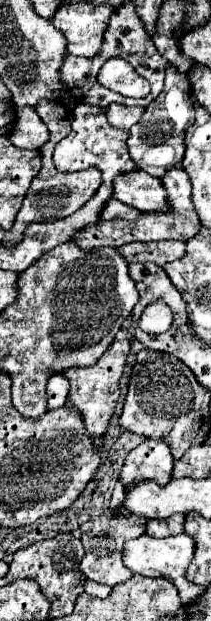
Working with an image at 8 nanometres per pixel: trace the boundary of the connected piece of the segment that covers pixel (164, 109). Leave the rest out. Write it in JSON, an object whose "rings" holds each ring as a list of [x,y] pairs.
{"rings":[[[169,63],[165,73],[163,93],[145,109],[141,121],[133,125],[129,131],[129,139],[127,139],[129,155],[141,171],[147,171],[153,177],[161,177],[165,171],[169,171],[183,159],[185,131],[193,125],[193,119],[195,119],[193,99],[189,91],[191,91],[191,83],[185,77],[185,73],[177,71],[177,67]]]}

